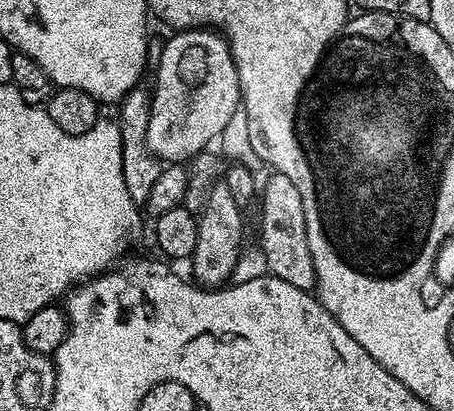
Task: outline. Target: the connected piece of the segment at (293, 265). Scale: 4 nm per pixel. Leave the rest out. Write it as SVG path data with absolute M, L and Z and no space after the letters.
M276 172L268 175L265 187L259 190L261 202L261 254L265 257L264 269L270 274L295 284L295 288L312 291L317 285L315 260L311 260L311 248L307 245L307 220L303 220L303 200L291 184L290 178Z

